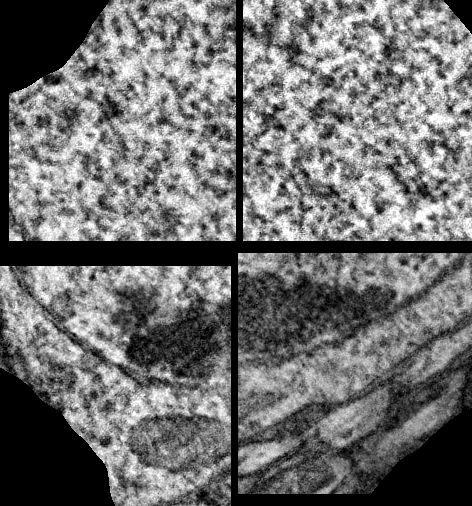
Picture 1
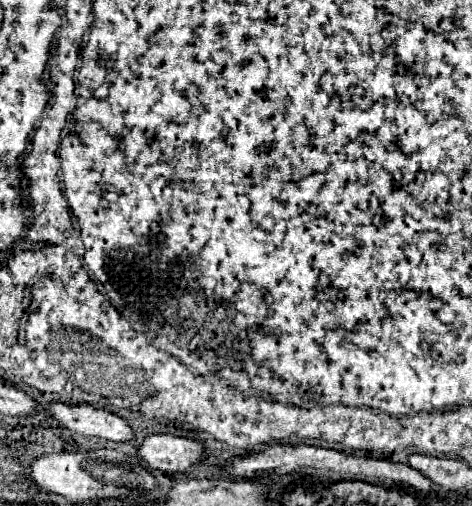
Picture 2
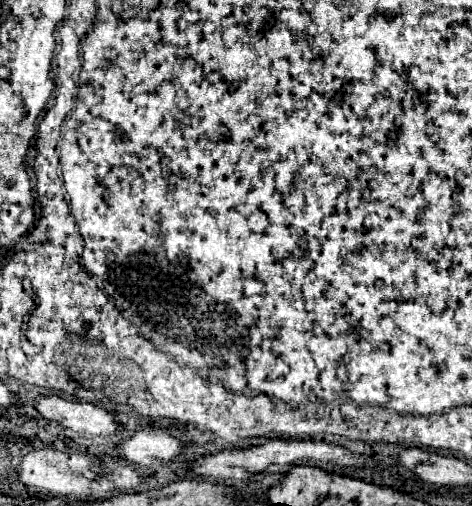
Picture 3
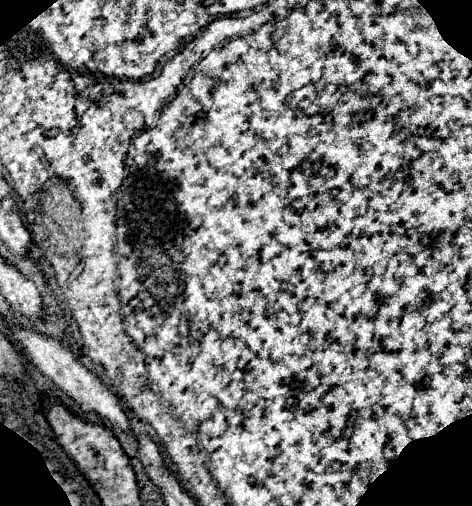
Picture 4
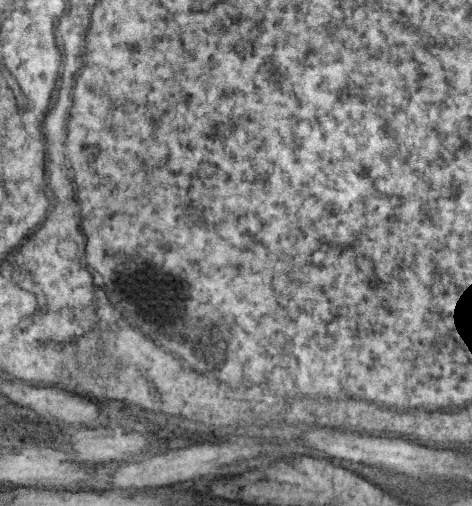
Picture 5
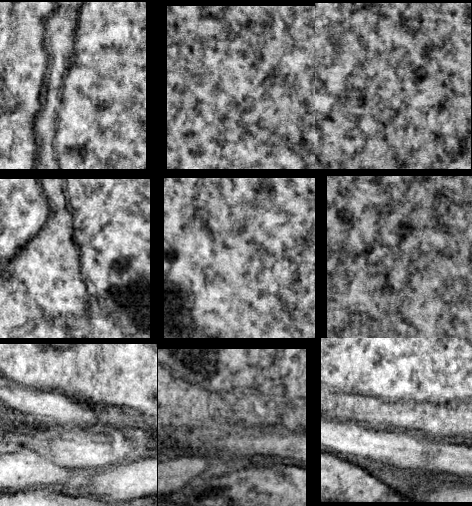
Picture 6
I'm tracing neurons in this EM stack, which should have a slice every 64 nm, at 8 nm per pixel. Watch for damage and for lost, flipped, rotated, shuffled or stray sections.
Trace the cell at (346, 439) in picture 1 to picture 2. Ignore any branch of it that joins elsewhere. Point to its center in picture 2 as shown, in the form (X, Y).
(168, 454)

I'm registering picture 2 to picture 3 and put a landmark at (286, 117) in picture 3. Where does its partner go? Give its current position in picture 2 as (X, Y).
(286, 117)

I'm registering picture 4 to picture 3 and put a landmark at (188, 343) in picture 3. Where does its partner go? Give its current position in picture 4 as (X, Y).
(136, 272)

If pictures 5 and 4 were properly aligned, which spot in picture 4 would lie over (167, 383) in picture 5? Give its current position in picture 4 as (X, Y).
(91, 280)

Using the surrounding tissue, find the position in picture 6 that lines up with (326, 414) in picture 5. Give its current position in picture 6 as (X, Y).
(332, 409)

